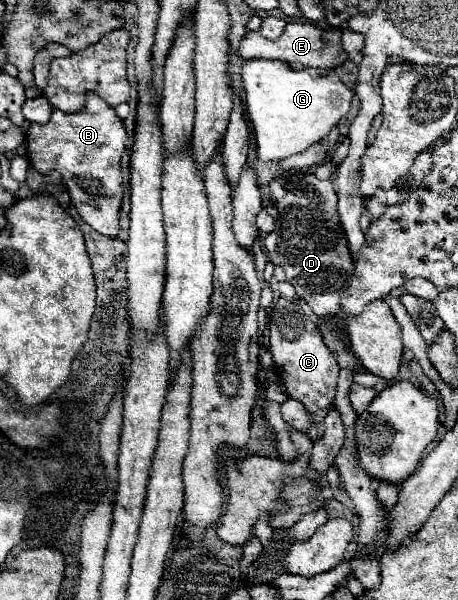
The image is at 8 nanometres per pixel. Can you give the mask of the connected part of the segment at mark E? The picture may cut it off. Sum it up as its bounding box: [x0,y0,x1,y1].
[237,21,347,69]

